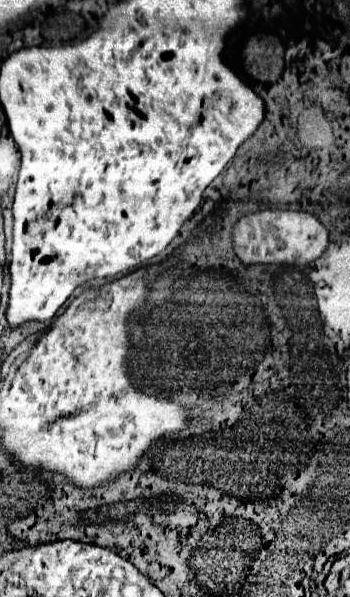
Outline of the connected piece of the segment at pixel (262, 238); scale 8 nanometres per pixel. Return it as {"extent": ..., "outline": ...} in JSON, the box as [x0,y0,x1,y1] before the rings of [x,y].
{"extent":[234,210,328,264],"outline":[[[264,210],[248,214],[234,226],[234,250],[244,264],[308,264],[316,260],[328,246],[328,230],[308,212],[294,210]]]}

